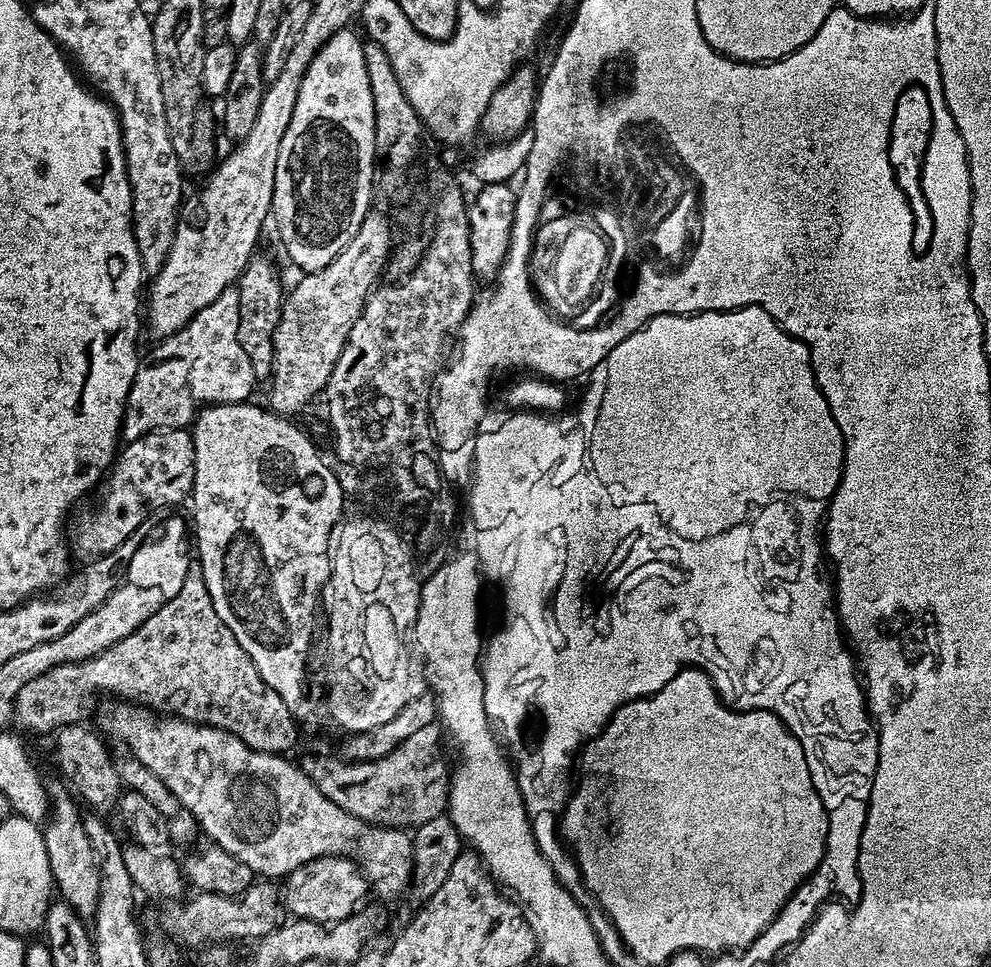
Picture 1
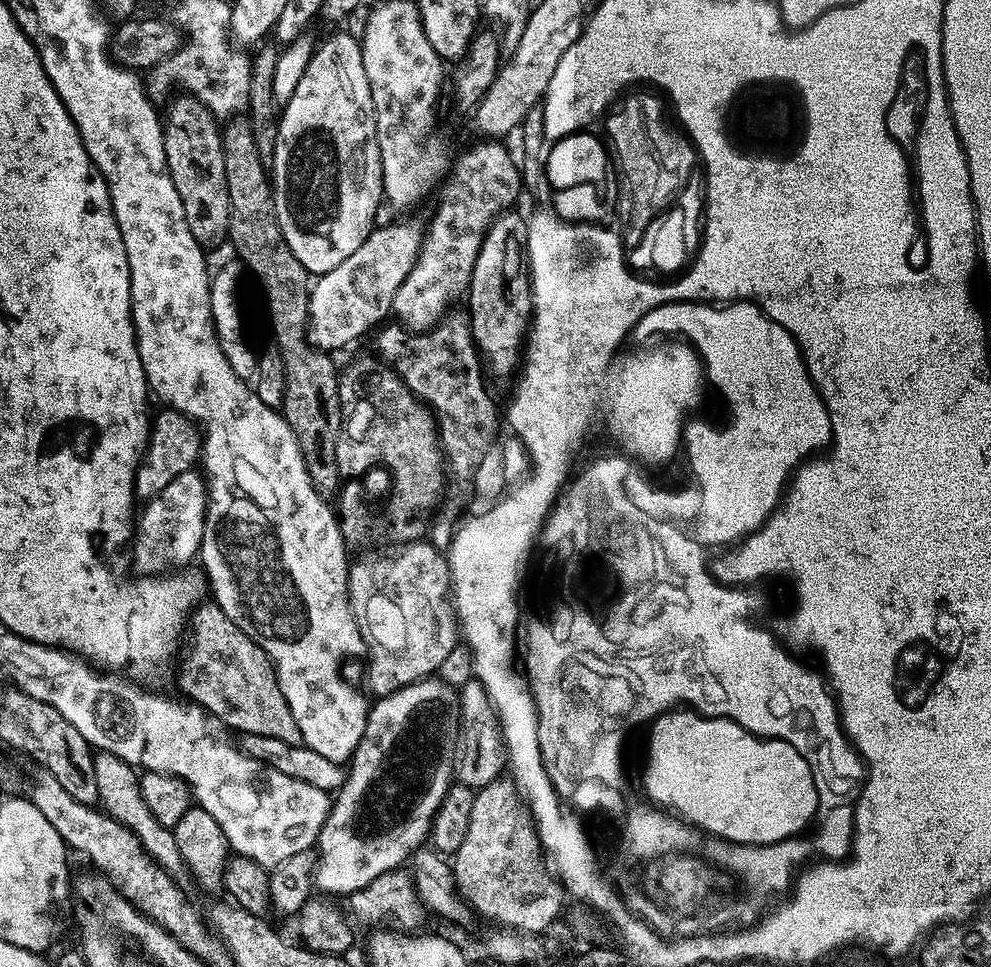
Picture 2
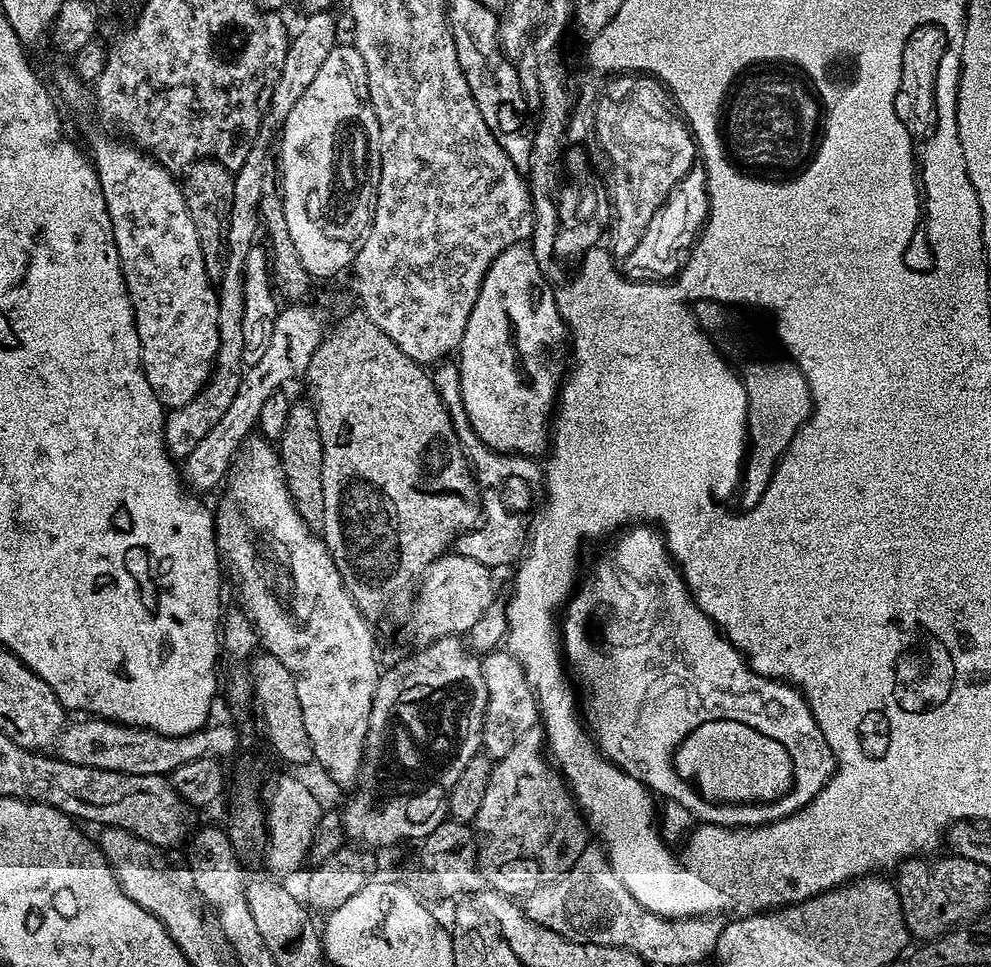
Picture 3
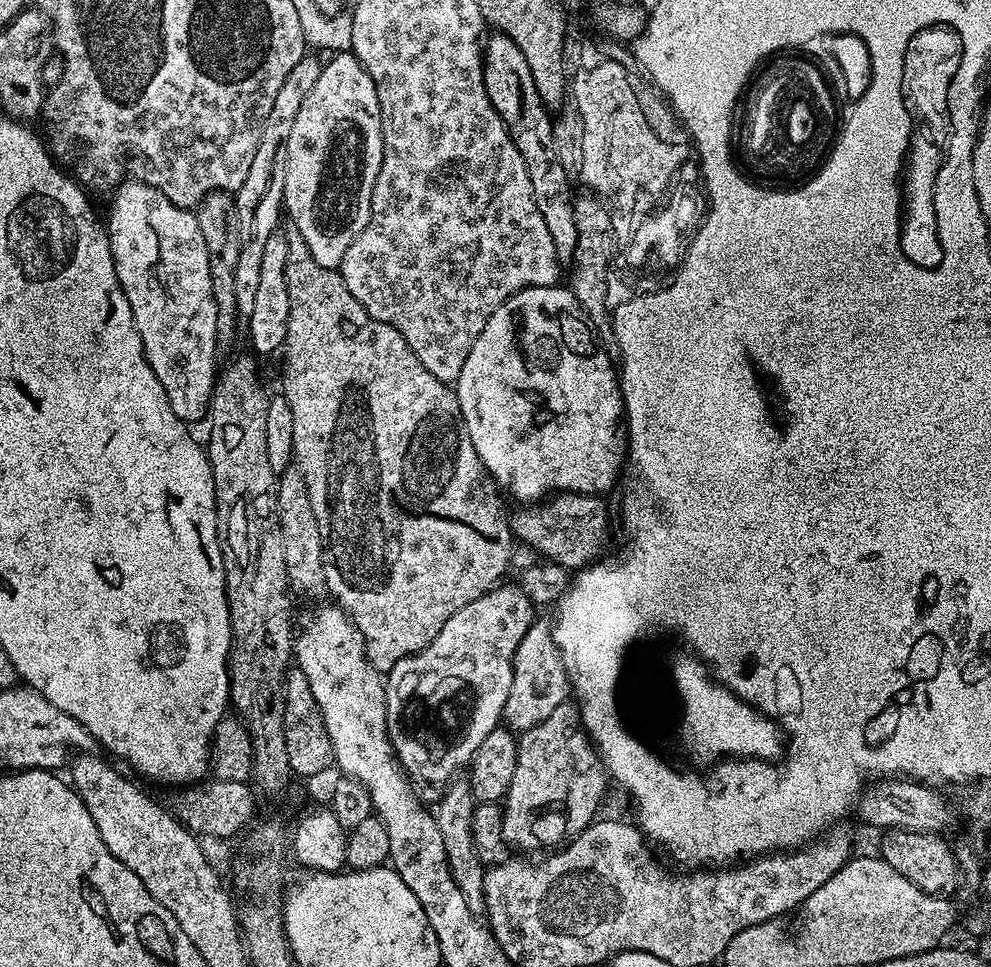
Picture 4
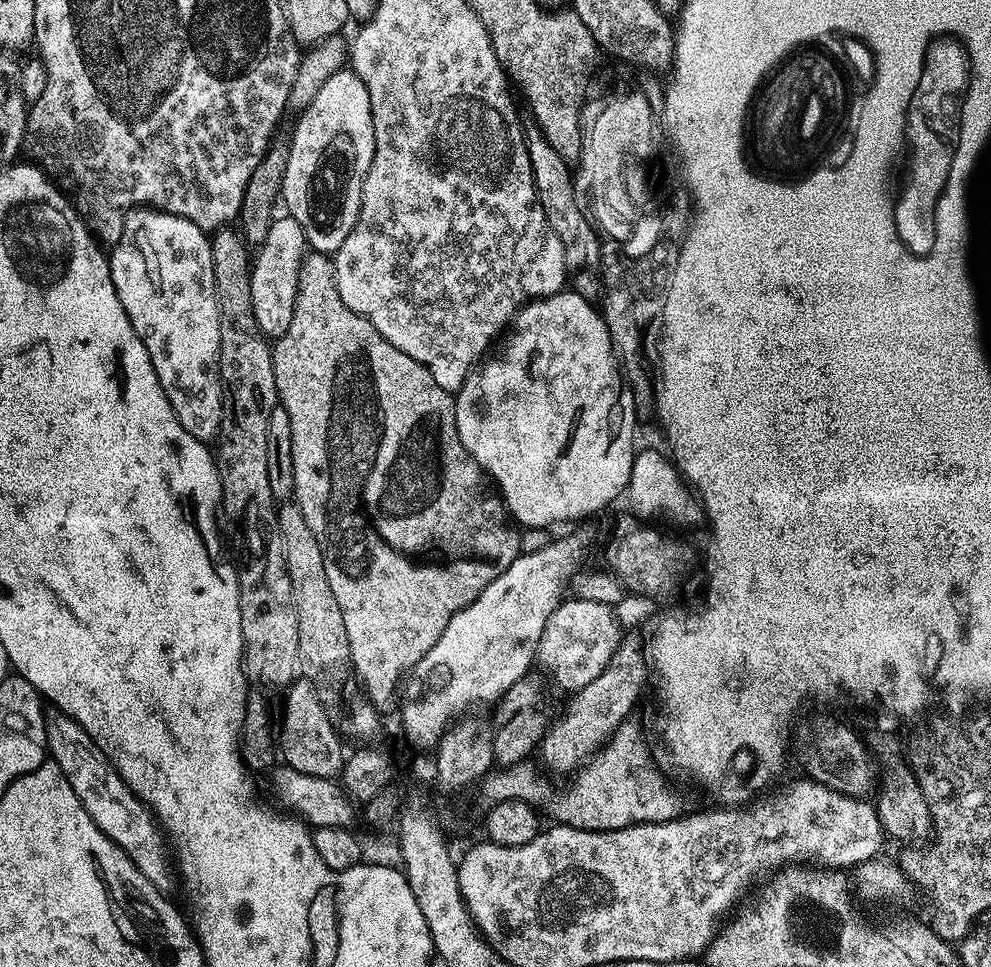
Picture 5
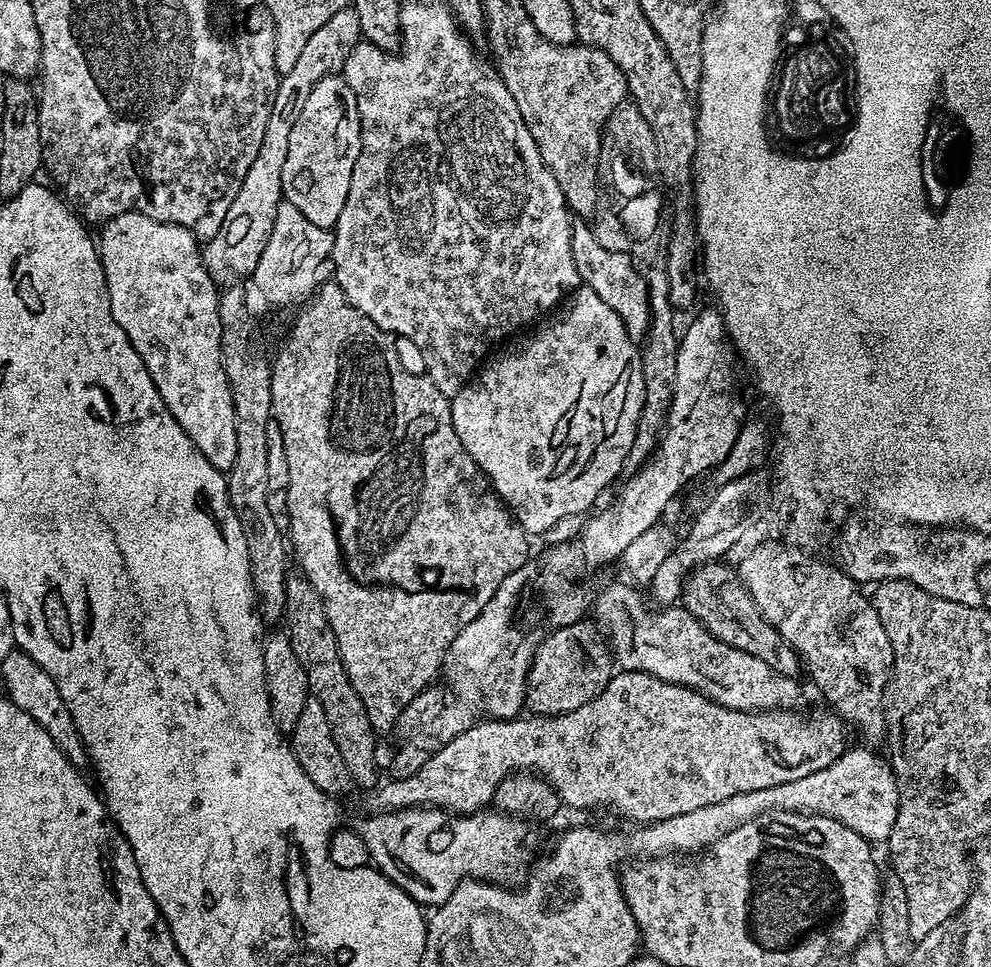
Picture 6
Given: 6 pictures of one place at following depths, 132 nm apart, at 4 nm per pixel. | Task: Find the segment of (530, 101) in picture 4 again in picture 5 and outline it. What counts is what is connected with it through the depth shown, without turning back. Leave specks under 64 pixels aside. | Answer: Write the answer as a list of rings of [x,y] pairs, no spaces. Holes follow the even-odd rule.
[[[535,122],[529,123],[525,127],[524,141],[532,163],[536,197],[546,214],[548,224],[554,230],[554,234],[558,234],[558,238],[562,242],[562,254],[568,271],[567,283],[570,285],[571,291],[577,292],[579,296],[584,296],[587,300],[595,301],[602,292],[600,260],[602,240],[593,221],[588,220],[578,210],[573,165],[564,160],[562,154],[558,154],[558,150],[554,150],[554,146],[550,146],[550,142],[546,142],[542,130]]]

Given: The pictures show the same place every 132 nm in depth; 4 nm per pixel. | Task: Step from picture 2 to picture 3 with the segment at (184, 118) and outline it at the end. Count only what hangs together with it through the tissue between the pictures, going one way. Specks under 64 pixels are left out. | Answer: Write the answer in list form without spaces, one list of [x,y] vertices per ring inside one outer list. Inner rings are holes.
[[[207,158],[195,160],[182,176],[184,201],[188,207],[190,218],[194,222],[194,230],[198,230],[198,246],[202,246],[202,262],[206,266],[206,274],[213,282],[219,281],[220,275],[224,273],[226,253],[228,252],[228,214],[232,210],[235,181],[235,175],[229,169],[224,168],[217,160]]]

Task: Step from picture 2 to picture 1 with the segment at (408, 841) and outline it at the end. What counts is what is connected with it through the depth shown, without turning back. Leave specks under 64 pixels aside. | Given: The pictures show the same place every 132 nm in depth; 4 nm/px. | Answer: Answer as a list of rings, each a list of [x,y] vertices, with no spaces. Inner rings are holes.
[[[347,855],[320,856],[288,873],[282,884],[282,900],[293,917],[331,924],[356,912],[359,900],[369,888],[355,860]]]

